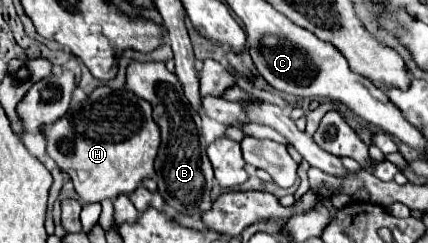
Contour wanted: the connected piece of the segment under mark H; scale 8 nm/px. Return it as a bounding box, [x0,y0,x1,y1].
[40,86,160,204]

